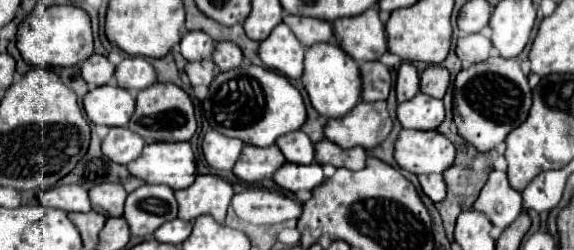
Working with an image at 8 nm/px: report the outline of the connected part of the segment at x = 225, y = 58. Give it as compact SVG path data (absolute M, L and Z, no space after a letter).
M220 42L216 44L216 50L214 50L214 64L218 66L220 72L226 72L226 70L236 70L240 68L242 64L242 50L232 44L232 42Z

